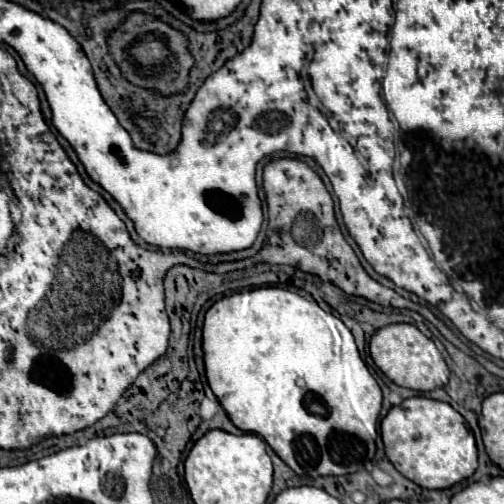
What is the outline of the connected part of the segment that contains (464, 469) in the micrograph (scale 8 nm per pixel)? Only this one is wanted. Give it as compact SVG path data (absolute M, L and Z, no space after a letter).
M428 397L404 399L400 405L392 407L390 413L382 419L380 431L382 431L382 441L386 447L386 457L390 459L390 463L406 479L414 481L416 485L424 489L450 489L452 485L472 477L478 467L478 451L476 451L474 433L468 429L464 417L456 409L452 409L448 403L434 401Z

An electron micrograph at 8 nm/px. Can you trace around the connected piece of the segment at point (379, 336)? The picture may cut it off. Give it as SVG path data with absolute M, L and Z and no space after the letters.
M408 323L386 325L386 327L378 329L370 339L370 355L390 381L394 381L400 387L414 389L414 391L426 393L426 391L444 387L450 377L448 365L446 365L442 353L436 349L434 341Z

